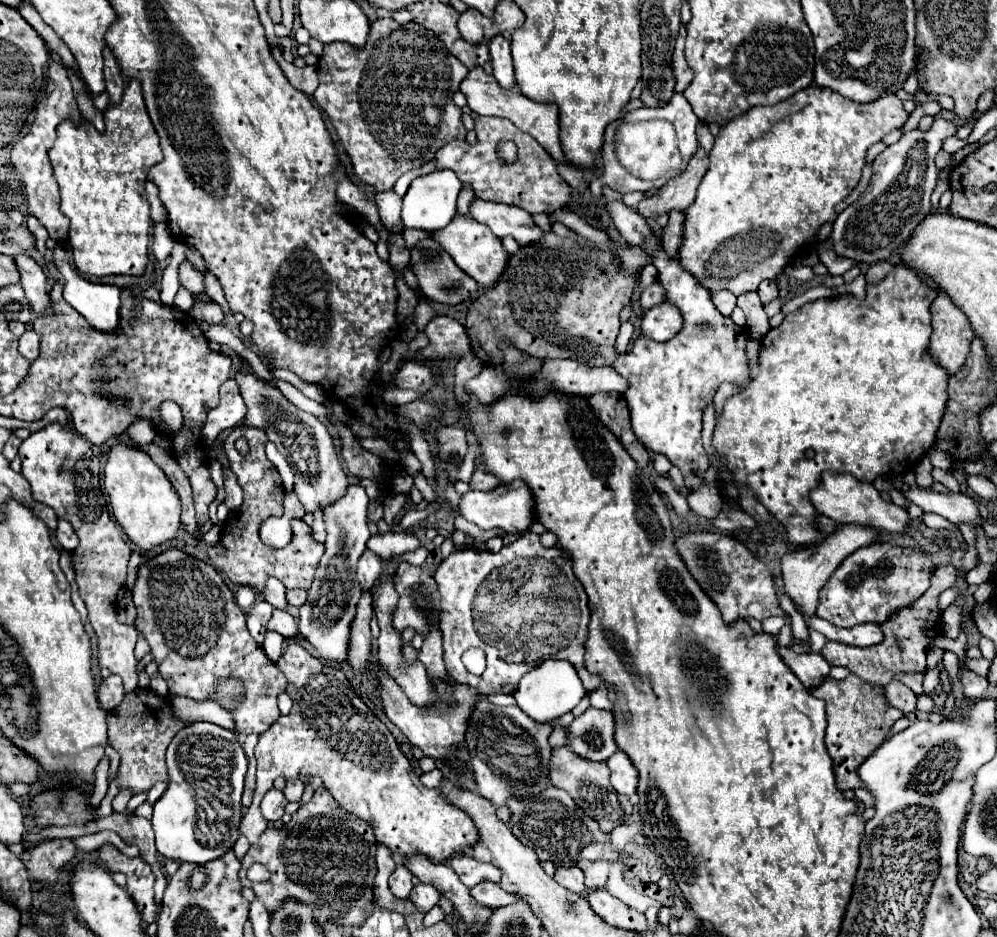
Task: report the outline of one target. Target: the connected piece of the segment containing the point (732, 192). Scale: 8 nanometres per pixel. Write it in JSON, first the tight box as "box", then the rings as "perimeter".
{"box":[679,86,907,296],"perimeter":[[[807,86],[803,90],[799,90],[797,94],[793,94],[791,98],[775,104],[775,106],[759,106],[759,108],[749,108],[743,116],[733,118],[731,122],[727,122],[719,136],[715,138],[715,144],[709,152],[711,164],[709,170],[705,174],[705,178],[701,180],[699,188],[697,188],[697,200],[687,208],[687,218],[685,218],[685,242],[679,250],[679,262],[685,270],[689,270],[709,292],[719,292],[719,290],[729,290],[735,296],[749,292],[749,290],[757,290],[761,280],[767,278],[775,278],[777,274],[783,272],[783,268],[797,256],[797,252],[805,246],[807,240],[815,238],[815,234],[819,232],[819,228],[829,222],[835,220],[835,204],[839,204],[843,198],[847,198],[853,188],[857,186],[859,178],[861,178],[861,170],[865,166],[865,154],[869,150],[869,146],[873,146],[875,142],[881,142],[881,138],[895,130],[901,128],[907,120],[907,112],[903,110],[903,102],[895,96],[895,94],[881,94],[877,100],[871,102],[853,102],[849,98],[843,98],[841,94],[833,92],[831,88],[821,88],[821,86]]]}

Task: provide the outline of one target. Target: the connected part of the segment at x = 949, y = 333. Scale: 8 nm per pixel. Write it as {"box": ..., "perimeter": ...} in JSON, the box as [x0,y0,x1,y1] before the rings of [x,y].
{"box":[929,292,973,374],"perimeter":[[[939,292],[939,296],[933,300],[931,316],[933,334],[929,352],[943,368],[949,370],[949,374],[955,374],[963,366],[973,340],[969,320],[965,320],[963,312],[945,292]]]}

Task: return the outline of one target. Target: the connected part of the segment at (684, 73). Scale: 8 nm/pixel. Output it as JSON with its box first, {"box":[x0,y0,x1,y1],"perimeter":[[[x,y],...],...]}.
{"box":[673,24,693,94],"perimeter":[[[681,24],[681,32],[679,32],[679,38],[677,38],[677,44],[675,44],[675,52],[673,52],[673,68],[675,68],[675,76],[677,76],[675,92],[679,92],[679,94],[683,94],[683,90],[693,80],[693,70],[689,68],[689,64],[685,60],[683,46],[685,46],[685,26]]]}

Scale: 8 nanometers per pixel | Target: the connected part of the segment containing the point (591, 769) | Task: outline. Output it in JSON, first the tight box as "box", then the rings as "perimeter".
{"box":[549,746,633,830],"perimeter":[[[561,746],[561,748],[553,748],[551,752],[551,760],[549,760],[549,782],[565,792],[569,792],[569,796],[575,800],[575,804],[591,818],[595,818],[601,826],[601,830],[613,830],[619,824],[627,822],[633,814],[633,804],[629,802],[627,796],[617,794],[611,788],[609,782],[609,768],[605,762],[591,762],[591,760],[583,760],[581,756],[577,756],[569,746]]]}

